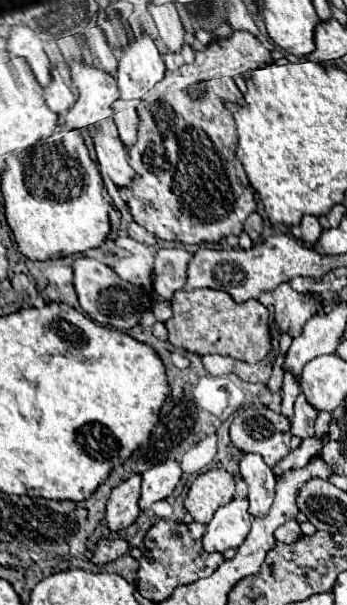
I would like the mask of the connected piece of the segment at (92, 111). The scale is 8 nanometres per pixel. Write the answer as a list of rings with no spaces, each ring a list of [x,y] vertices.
[[[84,62],[70,66],[72,80],[80,92],[76,104],[66,116],[68,128],[88,128],[112,116],[112,102],[118,100],[116,78]]]

